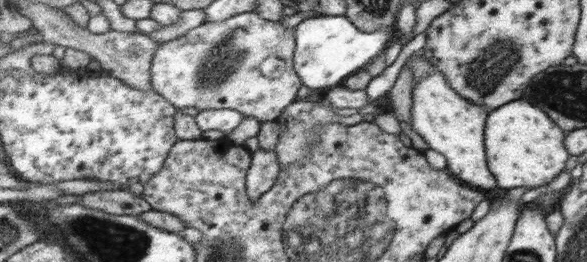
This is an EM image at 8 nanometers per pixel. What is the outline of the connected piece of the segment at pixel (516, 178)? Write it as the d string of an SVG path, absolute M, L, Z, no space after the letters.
M516 100L491 111L487 122L487 161L499 187L510 192L512 188L530 190L550 184L570 158L567 133L545 110L526 100Z

